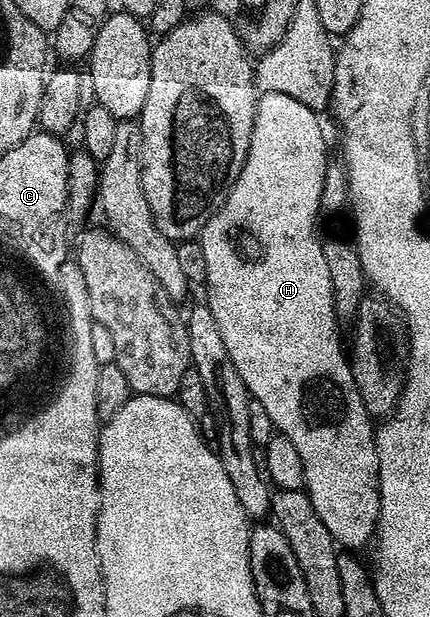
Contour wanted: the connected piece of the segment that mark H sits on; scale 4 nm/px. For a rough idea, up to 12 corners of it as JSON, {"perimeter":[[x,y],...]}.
{"perimeter":[[260,93],[197,235],[205,301],[344,551],[376,537],[376,427],[321,234],[327,138]]}

